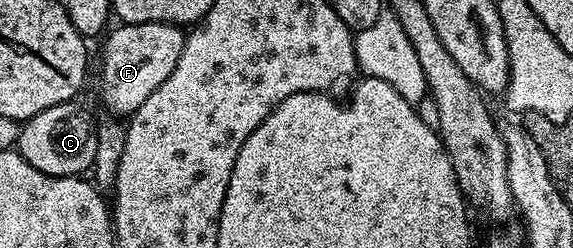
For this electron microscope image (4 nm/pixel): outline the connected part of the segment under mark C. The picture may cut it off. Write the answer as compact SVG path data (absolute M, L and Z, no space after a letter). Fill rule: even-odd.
M65 101L21 122L16 150L44 175L77 177L85 174L93 166L97 138L96 121L90 118L89 111L81 109L74 101Z

